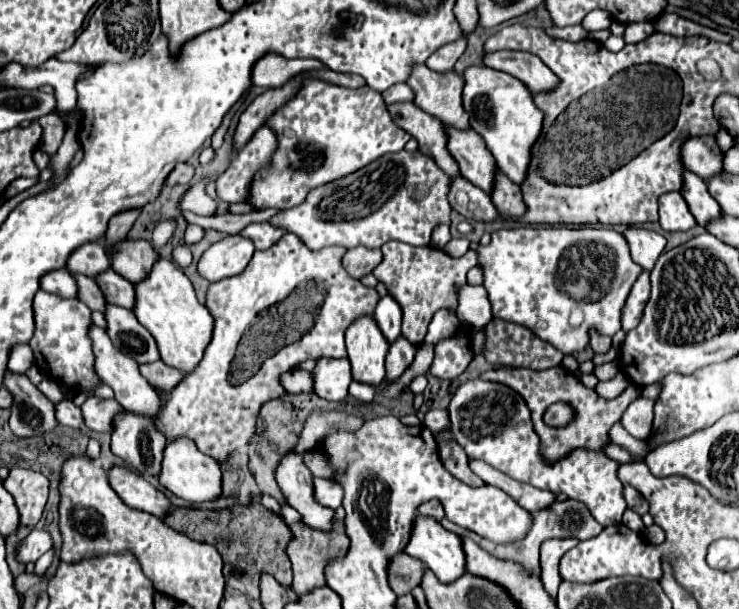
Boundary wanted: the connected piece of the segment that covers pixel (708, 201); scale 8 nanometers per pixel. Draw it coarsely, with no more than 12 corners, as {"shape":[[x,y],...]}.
{"shape":[[684,169],[680,193],[698,225],[722,213],[708,183]]}

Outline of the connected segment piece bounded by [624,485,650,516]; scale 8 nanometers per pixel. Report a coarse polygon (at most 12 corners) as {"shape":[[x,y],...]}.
{"shape":[[624,487],[628,508],[640,516],[648,513],[648,501],[634,487]]}

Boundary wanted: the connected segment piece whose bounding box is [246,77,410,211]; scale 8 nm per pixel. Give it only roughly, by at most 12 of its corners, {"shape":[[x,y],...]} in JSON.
{"shape":[[304,77],[250,183],[290,209],[410,135],[380,93]]}

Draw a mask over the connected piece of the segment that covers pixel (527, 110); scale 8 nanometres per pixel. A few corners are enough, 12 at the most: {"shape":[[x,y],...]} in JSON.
{"shape":[[464,71],[462,105],[520,185],[542,111],[508,73]]}

